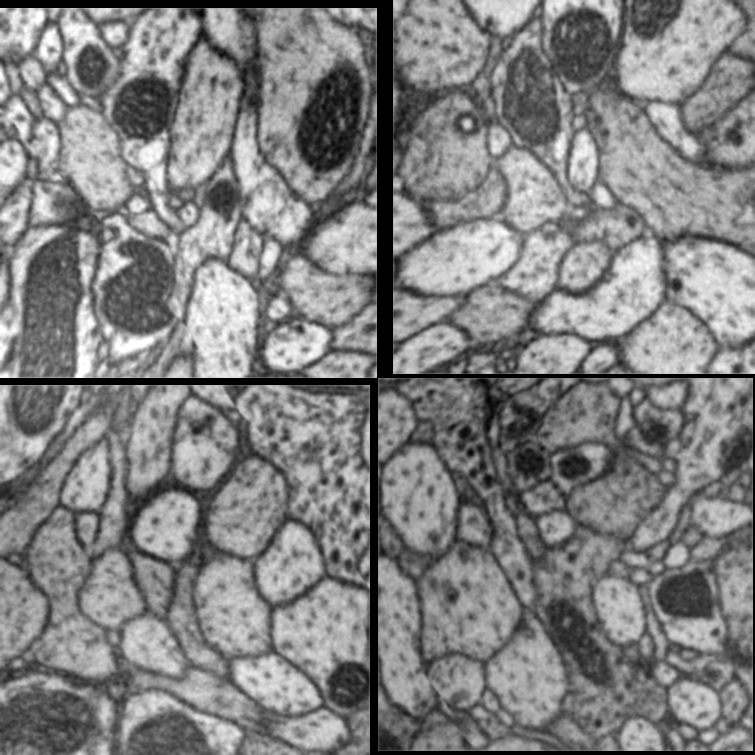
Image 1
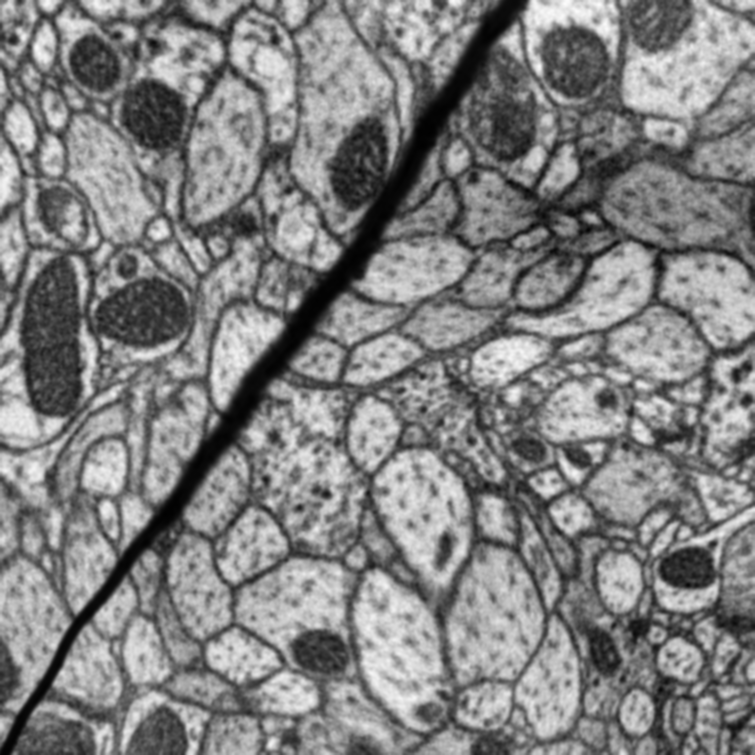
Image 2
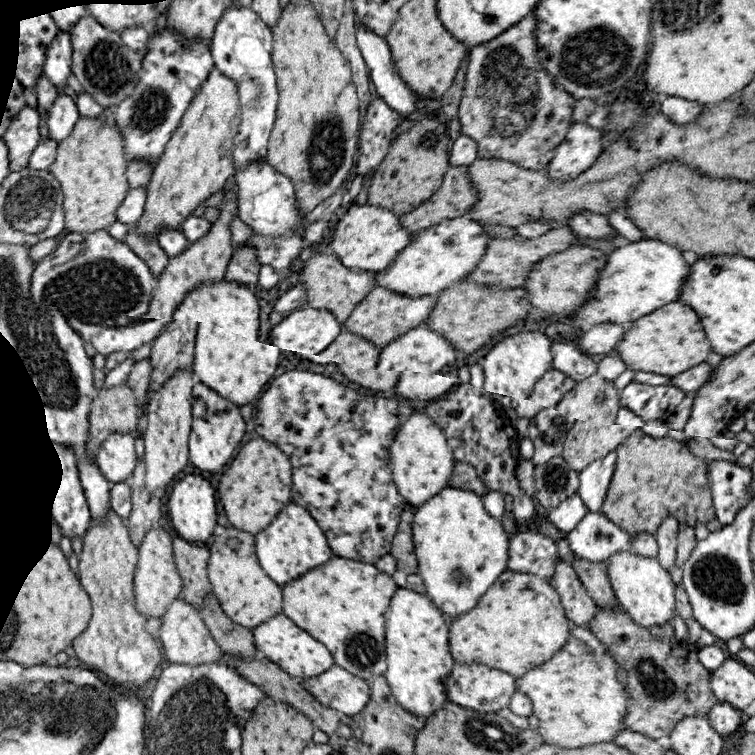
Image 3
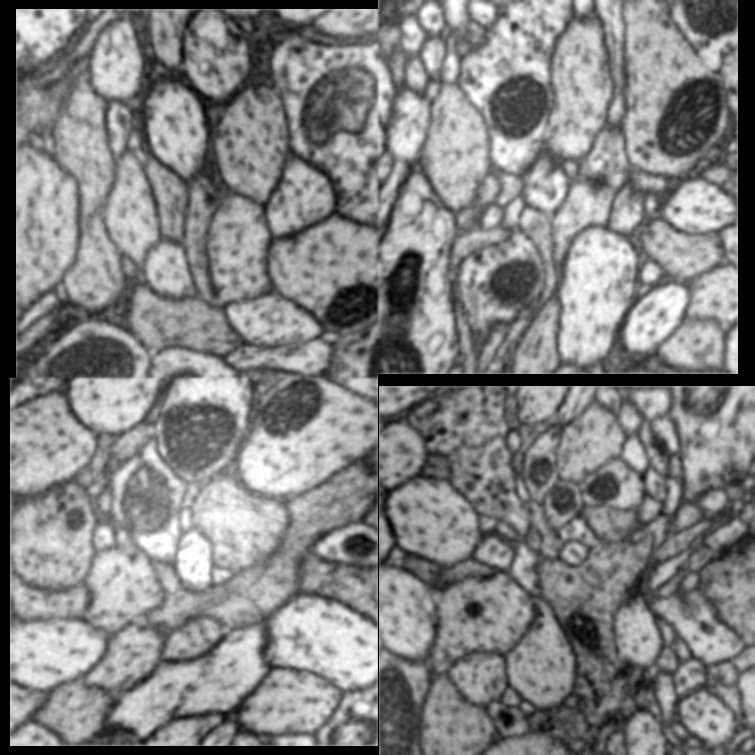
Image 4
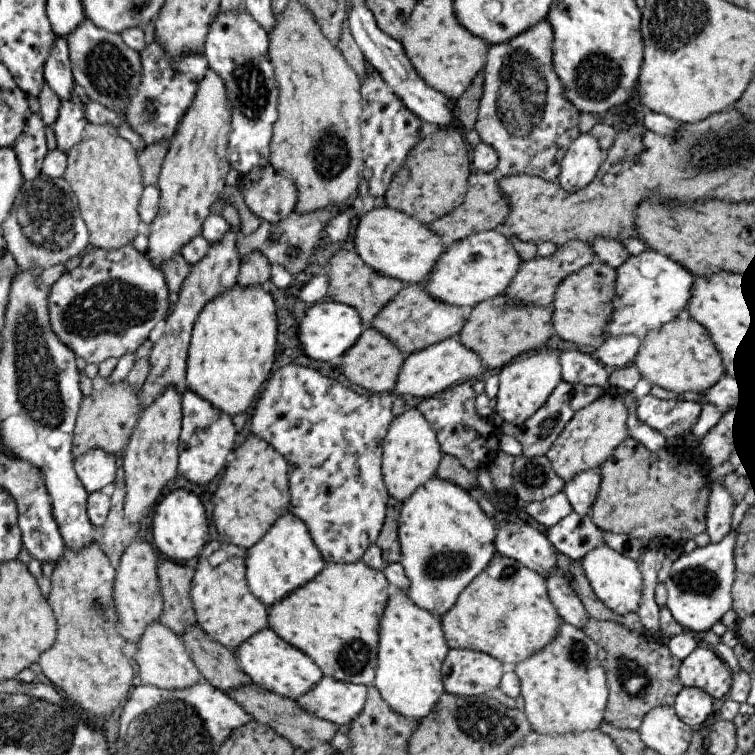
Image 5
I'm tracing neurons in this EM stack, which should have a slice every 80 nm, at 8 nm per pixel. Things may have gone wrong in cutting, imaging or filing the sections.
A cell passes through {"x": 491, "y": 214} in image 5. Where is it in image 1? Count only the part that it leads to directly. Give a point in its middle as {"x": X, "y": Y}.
{"x": 485, "y": 202}

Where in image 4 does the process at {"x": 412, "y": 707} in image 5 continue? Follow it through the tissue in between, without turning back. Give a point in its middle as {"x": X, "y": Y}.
{"x": 403, "y": 604}

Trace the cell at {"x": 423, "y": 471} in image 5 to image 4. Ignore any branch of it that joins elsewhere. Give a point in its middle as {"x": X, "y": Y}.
{"x": 396, "y": 456}

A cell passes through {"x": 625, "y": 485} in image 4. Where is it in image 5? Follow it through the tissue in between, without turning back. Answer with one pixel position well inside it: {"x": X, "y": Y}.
{"x": 580, "y": 490}

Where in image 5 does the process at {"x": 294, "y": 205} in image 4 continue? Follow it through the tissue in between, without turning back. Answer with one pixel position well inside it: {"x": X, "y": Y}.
{"x": 285, "y": 558}

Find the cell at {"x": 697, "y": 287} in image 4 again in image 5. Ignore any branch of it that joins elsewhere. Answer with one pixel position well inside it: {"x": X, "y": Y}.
{"x": 412, "y": 320}

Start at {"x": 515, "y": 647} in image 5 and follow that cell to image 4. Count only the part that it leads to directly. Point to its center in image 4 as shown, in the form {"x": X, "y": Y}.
{"x": 485, "y": 615}

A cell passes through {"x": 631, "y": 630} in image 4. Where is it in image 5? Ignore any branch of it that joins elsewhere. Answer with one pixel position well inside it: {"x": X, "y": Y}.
{"x": 617, "y": 581}

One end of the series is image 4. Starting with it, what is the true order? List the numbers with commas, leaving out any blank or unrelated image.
4, 1, 2, 3, 5

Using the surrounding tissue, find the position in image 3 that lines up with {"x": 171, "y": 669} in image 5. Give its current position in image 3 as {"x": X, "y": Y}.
{"x": 196, "y": 650}

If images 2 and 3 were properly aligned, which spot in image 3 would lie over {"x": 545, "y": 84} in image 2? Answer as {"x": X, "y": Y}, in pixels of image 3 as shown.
{"x": 555, "y": 78}

